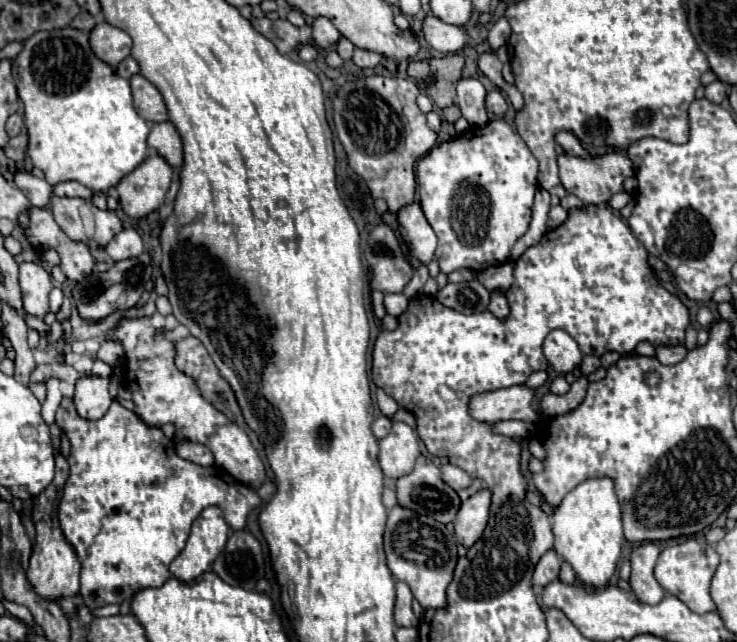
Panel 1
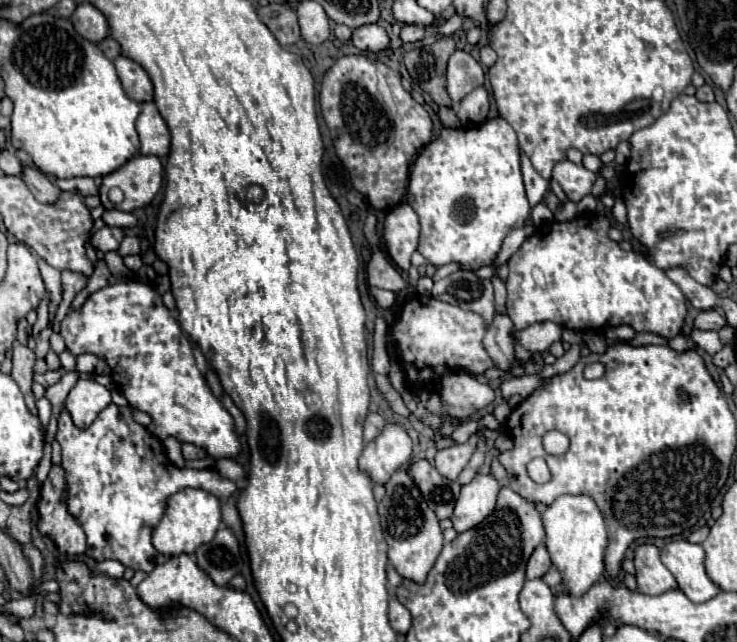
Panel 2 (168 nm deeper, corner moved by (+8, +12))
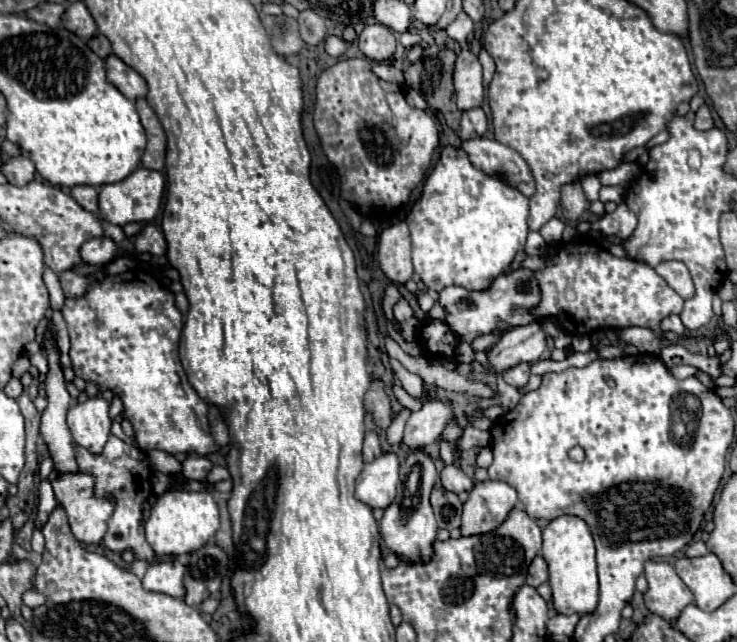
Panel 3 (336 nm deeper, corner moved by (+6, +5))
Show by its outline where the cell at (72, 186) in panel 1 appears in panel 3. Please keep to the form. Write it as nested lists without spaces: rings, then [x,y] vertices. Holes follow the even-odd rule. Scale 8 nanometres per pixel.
[[[78,185],[78,187],[72,187],[70,195],[78,201],[78,205],[90,213],[98,213],[98,191],[96,187],[90,187],[90,185]]]

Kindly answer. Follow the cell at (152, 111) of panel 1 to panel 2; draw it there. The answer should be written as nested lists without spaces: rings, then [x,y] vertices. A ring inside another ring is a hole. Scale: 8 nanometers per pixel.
[[[118,56],[114,64],[116,64],[116,72],[120,76],[120,82],[126,94],[136,102],[152,102],[154,88],[144,68],[126,56]]]

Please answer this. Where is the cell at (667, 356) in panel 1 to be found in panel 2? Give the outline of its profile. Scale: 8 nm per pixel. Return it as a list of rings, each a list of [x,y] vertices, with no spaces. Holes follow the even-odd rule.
[[[636,334],[634,336],[634,340],[630,342],[630,344],[662,344],[662,346],[666,346],[668,344],[668,340],[664,340],[662,336],[656,336],[656,334]]]

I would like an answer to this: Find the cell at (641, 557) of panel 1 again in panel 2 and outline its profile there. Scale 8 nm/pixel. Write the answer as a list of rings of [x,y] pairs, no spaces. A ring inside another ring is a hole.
[[[640,544],[634,550],[634,568],[636,582],[642,594],[662,594],[676,588],[676,580],[670,570],[660,562],[660,550],[656,552],[654,544]]]

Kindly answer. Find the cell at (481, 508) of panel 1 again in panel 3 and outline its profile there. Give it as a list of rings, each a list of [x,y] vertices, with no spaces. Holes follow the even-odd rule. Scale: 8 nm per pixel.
[[[504,481],[476,483],[462,511],[462,535],[482,535],[500,527],[518,505],[514,487]]]

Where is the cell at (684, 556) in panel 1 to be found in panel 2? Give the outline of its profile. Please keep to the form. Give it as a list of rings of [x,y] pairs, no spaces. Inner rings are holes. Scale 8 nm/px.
[[[672,540],[660,550],[662,564],[674,574],[678,588],[692,602],[706,602],[720,590],[704,572],[704,548],[688,540]]]

